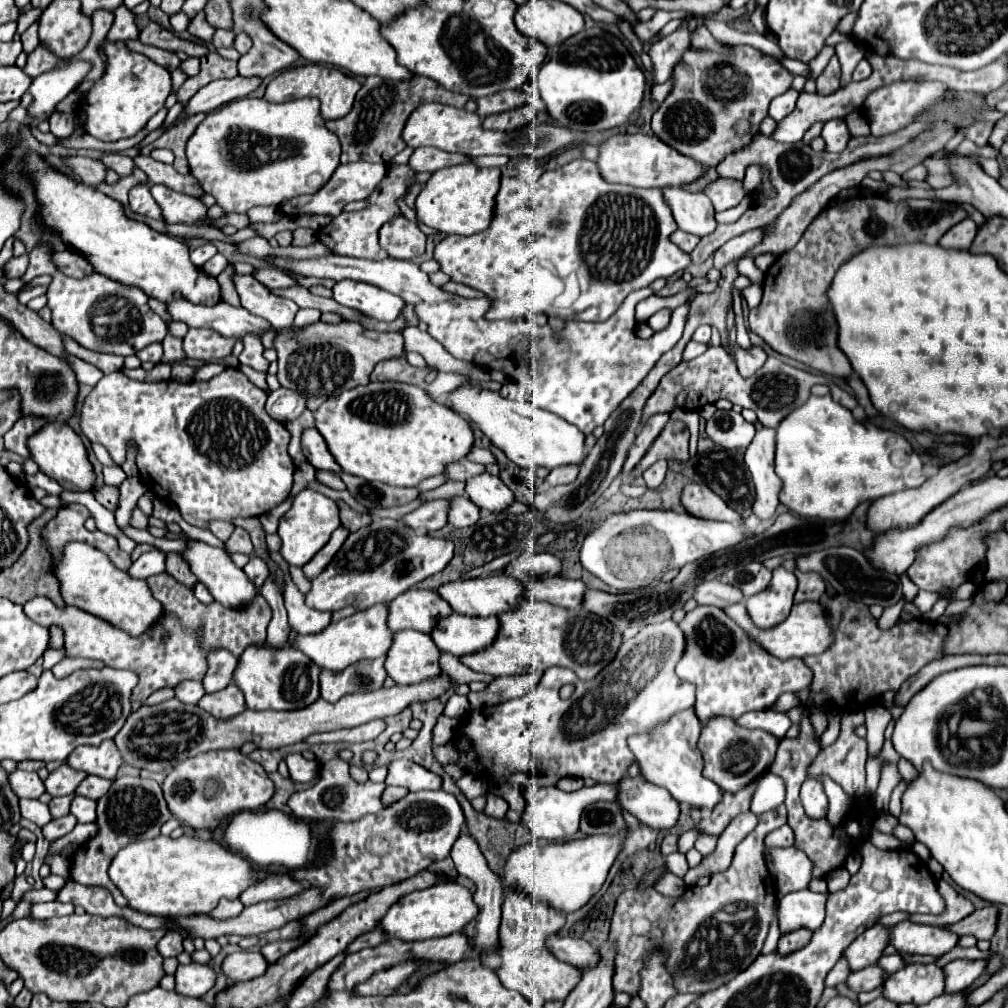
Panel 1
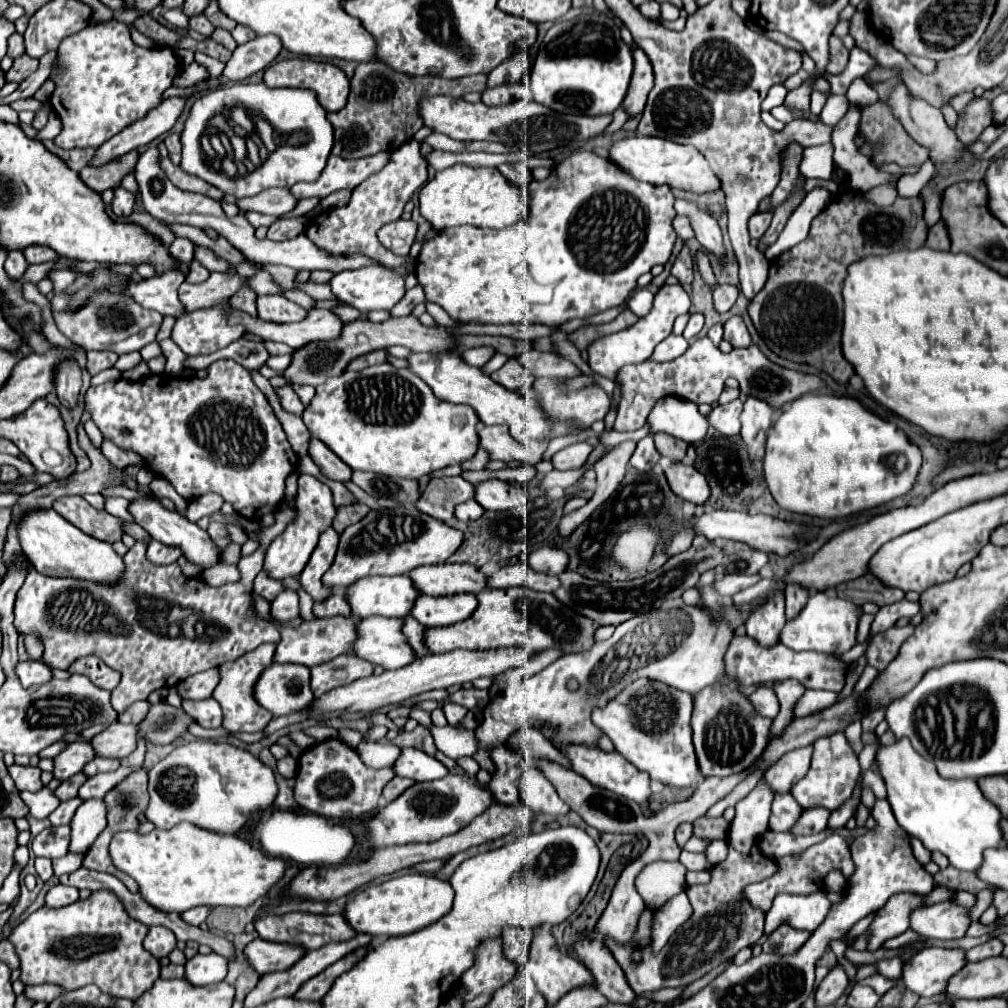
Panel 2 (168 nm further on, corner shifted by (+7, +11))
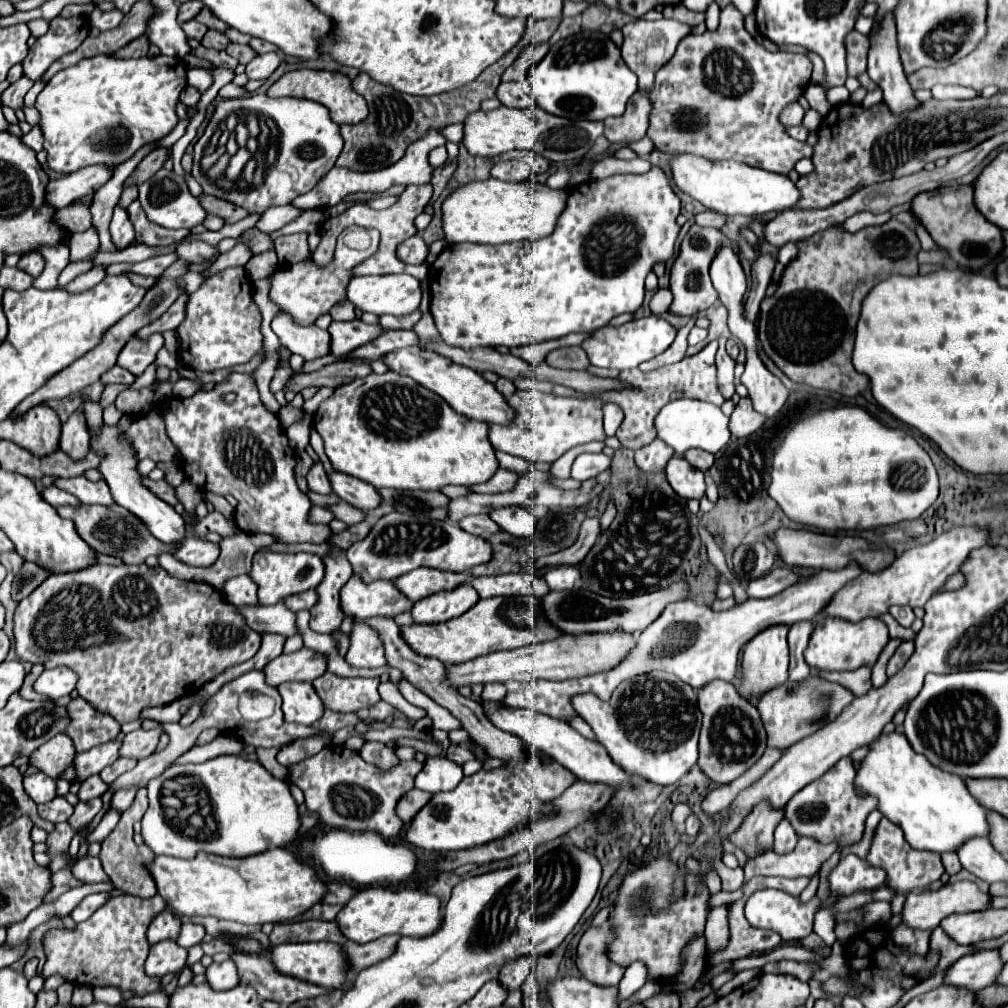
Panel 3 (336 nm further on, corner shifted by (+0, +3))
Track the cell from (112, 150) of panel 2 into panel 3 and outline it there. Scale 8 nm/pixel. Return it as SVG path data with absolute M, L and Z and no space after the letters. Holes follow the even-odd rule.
M100 166L80 168L80 172L72 172L68 176L52 180L46 188L46 200L54 208L64 208L72 200L90 196L96 190L100 190L112 178L112 174L114 170L108 172L108 168L100 168Z

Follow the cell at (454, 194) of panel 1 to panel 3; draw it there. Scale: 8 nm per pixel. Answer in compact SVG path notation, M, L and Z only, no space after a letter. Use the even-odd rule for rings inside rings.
M496 178L472 180L454 190L442 202L442 228L450 244L478 242L504 244L520 240L540 240L552 234L558 214L566 204L566 190L552 190L538 182L504 182Z

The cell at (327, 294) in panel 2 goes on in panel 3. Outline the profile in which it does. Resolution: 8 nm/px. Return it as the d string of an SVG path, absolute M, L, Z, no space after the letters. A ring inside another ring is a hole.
M344 300L344 304L336 304L336 308L332 308L330 316L334 320L354 320L354 304L350 300Z

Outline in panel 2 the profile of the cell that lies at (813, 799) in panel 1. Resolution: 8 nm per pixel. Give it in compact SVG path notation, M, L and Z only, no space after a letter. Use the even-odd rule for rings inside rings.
M835 732L827 738L819 738L815 744L813 744L813 758L811 758L811 768L809 772L805 774L803 780L799 780L793 788L791 788L791 794L793 798L797 800L797 804L807 810L807 808L815 808L815 806L821 806L821 808L827 808L827 810L837 810L841 808L851 796L853 796L853 790L855 786L861 784L861 790L863 788L871 788L875 798L885 798L887 792L885 792L885 784L881 780L881 776L877 772L873 772L871 768L863 772L861 776L861 766L859 766L859 760L855 756L855 752L851 750L851 746L847 744L845 740L845 734L843 732Z

